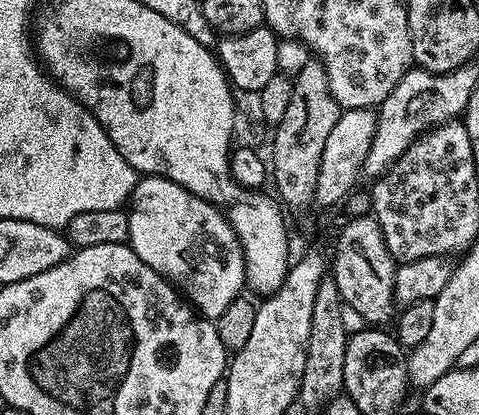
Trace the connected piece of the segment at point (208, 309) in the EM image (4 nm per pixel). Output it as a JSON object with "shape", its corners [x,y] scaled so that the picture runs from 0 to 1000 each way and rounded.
{"shape":[[[299,424],[273,463],[265,520],[267,581],[286,622],[365,687],[415,759],[451,766],[503,713],[516,663],[507,598],[472,518],[447,492],[386,458],[370,439],[347,434],[342,424]]]}

